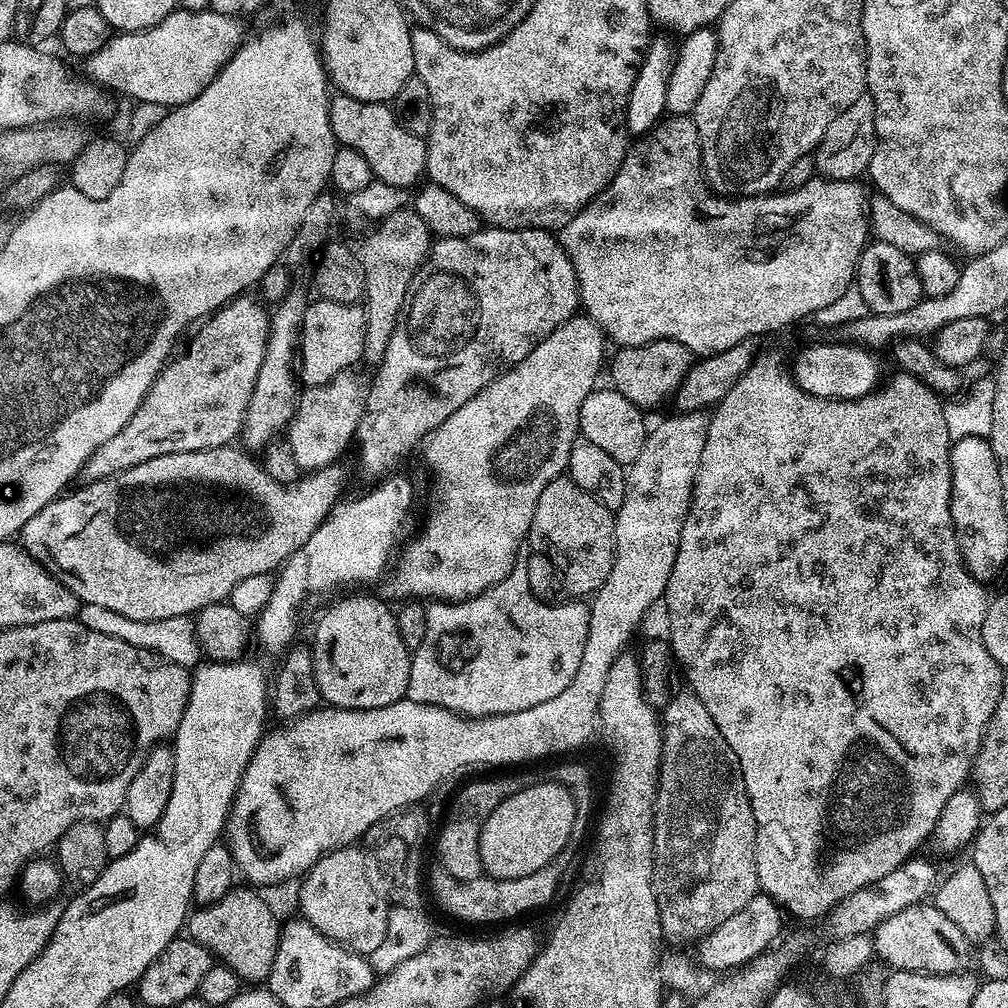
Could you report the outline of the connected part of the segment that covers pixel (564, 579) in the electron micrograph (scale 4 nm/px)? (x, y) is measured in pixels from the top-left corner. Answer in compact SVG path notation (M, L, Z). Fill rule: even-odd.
M566 474L554 478L534 506L527 543L560 571L560 584L572 598L588 598L599 590L612 569L616 553L616 517Z

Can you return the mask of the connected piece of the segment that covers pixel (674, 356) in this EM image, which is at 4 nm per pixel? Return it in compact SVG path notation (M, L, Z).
M655 340L642 346L620 348L617 353L617 356L610 360L611 387L621 392L641 410L648 410L651 404L660 403L666 396L671 397L694 363L692 353L677 340Z

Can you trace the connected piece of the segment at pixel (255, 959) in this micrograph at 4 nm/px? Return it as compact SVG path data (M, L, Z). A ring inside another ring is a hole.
M233 886L218 902L213 904L201 904L193 907L189 911L186 921L187 939L198 942L206 946L213 955L229 968L236 971L237 976L244 982L264 982L267 981L270 970L274 966L274 954L278 954L278 942L280 941L281 921L276 921L276 916L272 913L272 908L259 896L251 887L240 888Z

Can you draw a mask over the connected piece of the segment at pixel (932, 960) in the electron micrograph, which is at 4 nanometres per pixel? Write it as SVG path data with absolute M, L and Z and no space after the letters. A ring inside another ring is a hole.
M921 902L898 910L879 924L874 933L875 955L889 964L889 969L928 973L946 976L963 973L967 964L974 960L973 945L964 937L962 930L936 908L935 903Z

